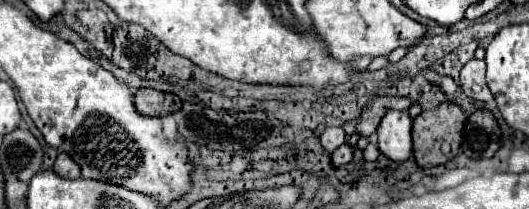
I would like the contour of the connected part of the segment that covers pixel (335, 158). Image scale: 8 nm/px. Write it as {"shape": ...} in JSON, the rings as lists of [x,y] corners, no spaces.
{"shape":[[[346,143],[332,153],[332,163],[334,163],[336,167],[342,167],[342,165],[346,165],[346,163],[350,163],[350,161],[352,161],[352,149],[350,149]]]}

